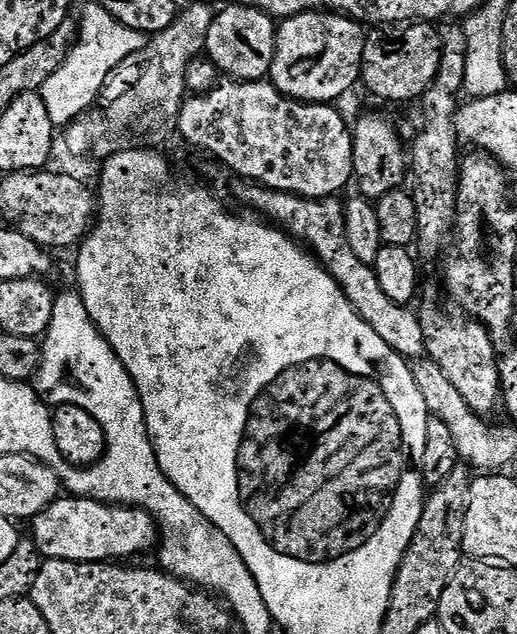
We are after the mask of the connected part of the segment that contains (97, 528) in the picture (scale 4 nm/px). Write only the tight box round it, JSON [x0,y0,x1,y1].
[30,498,159,564]

